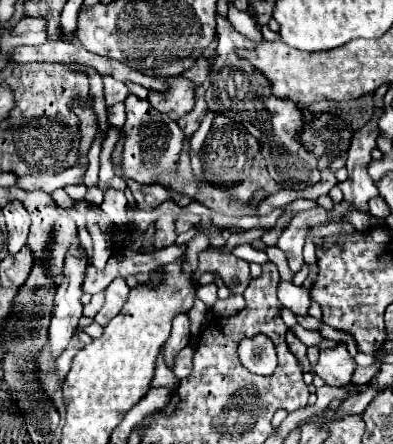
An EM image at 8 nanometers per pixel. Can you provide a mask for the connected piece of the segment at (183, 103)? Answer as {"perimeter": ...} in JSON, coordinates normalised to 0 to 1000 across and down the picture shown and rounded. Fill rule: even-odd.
{"perimeter":[[[440,169],[420,178],[425,200],[415,205],[379,205],[379,232],[389,241],[399,241],[399,250],[430,259],[430,268],[450,273],[455,264],[466,264],[471,255],[481,255],[491,245],[491,205],[496,191],[486,178],[476,178],[471,169]]]}

